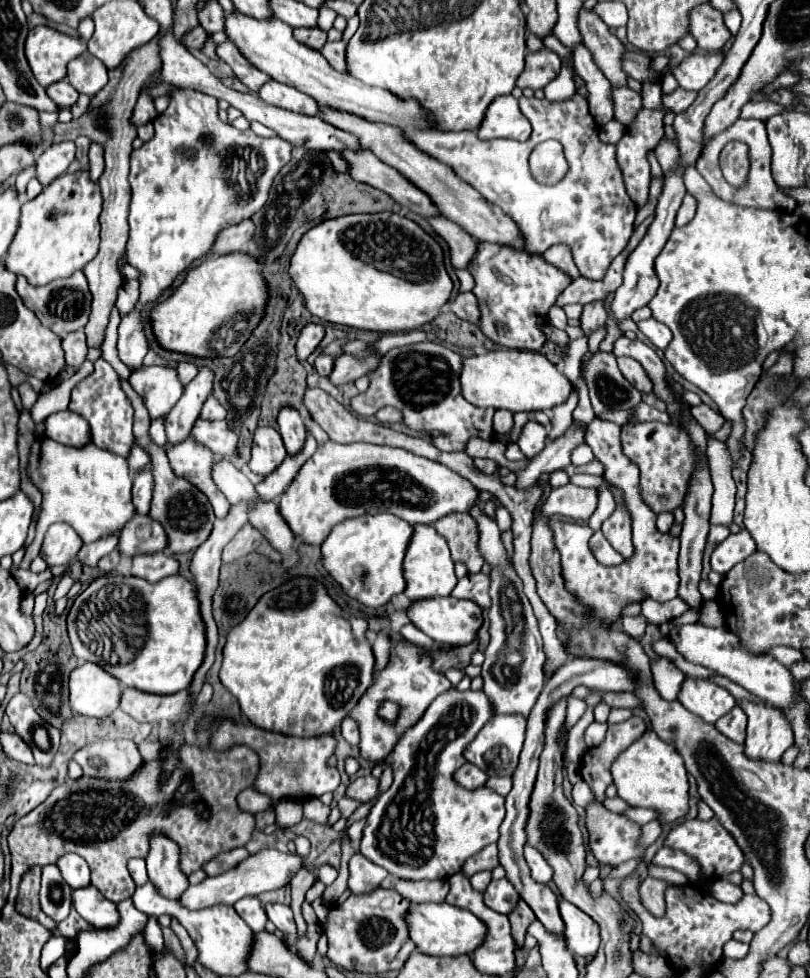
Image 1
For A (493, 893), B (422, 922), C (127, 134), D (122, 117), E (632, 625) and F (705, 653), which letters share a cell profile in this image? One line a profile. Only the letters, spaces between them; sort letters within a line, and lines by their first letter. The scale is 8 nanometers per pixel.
A
B
C D
E
F

